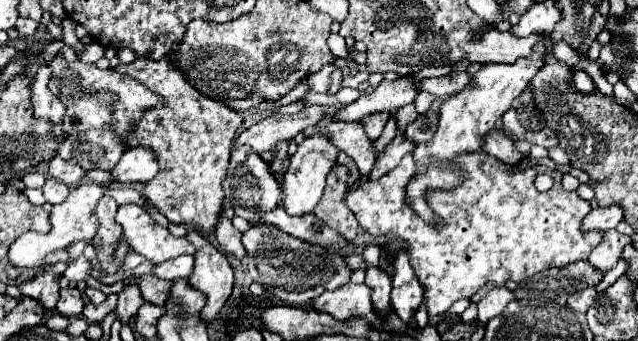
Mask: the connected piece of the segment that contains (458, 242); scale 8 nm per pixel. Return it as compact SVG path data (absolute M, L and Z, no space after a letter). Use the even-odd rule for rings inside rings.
M484 151L458 155L458 167L464 181L452 189L436 189L426 195L426 201L436 217L440 217L442 225L440 229L432 223L426 223L412 211L412 207L404 201L406 187L412 177L420 173L416 167L414 155L408 153L400 161L400 165L382 175L376 181L364 181L358 189L348 191L346 205L356 215L358 225L368 235L384 235L388 239L388 245L396 239L406 241L406 251L412 259L412 267L416 277L420 279L426 295L426 311L428 315L442 315L446 313L454 301L458 299L470 299L478 289L482 289L486 283L494 283L498 287L506 285L506 281L524 281L544 269L550 267L562 267L580 259L588 259L590 251L600 243L602 233L600 231L582 231L582 213L588 213L590 207L584 207L584 199L578 197L576 191L564 191L562 189L562 173L556 169L548 169L544 165L534 165L526 169L516 169L514 165L506 165L494 157L490 157ZM546 173L554 179L554 185L550 191L538 191L534 187L536 175Z

